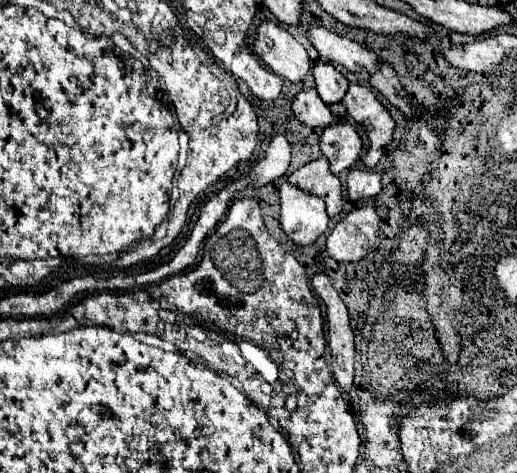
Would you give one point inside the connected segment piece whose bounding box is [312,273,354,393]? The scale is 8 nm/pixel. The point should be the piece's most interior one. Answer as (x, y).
(340, 337)

